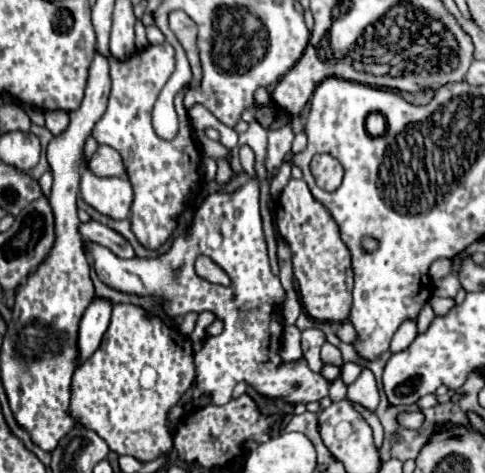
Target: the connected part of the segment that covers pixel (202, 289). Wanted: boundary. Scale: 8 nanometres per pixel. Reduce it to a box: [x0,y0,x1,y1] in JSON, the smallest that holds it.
[89,178,329,404]

